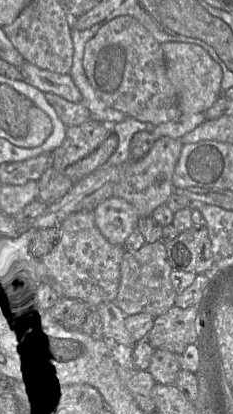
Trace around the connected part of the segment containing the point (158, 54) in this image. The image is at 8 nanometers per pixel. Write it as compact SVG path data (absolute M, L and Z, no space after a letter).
M132 16L115 17L98 30L85 45L83 68L96 95L106 105L127 116L140 122L151 123L155 127L173 121L181 115L175 88L167 76L161 44Z

